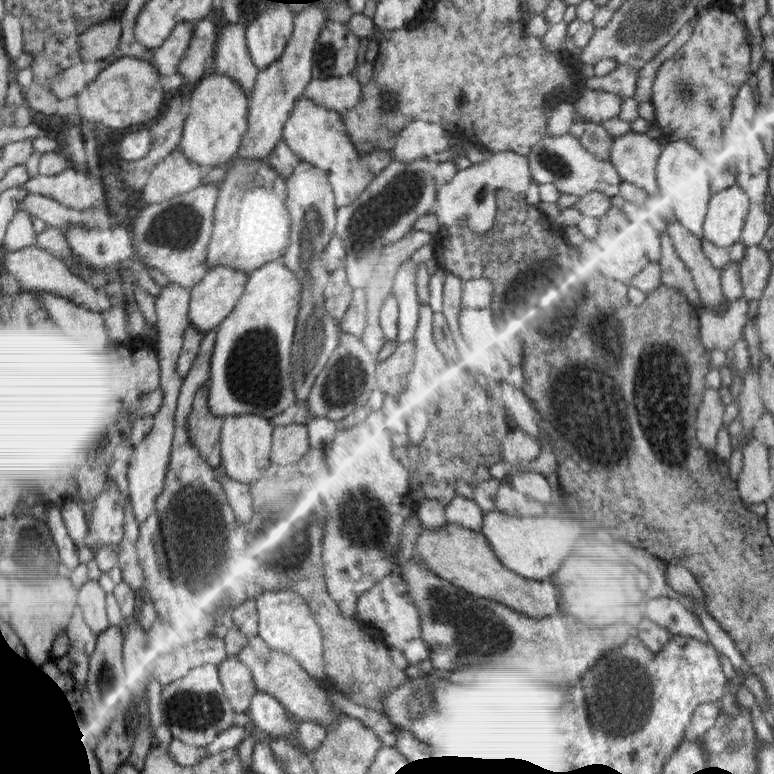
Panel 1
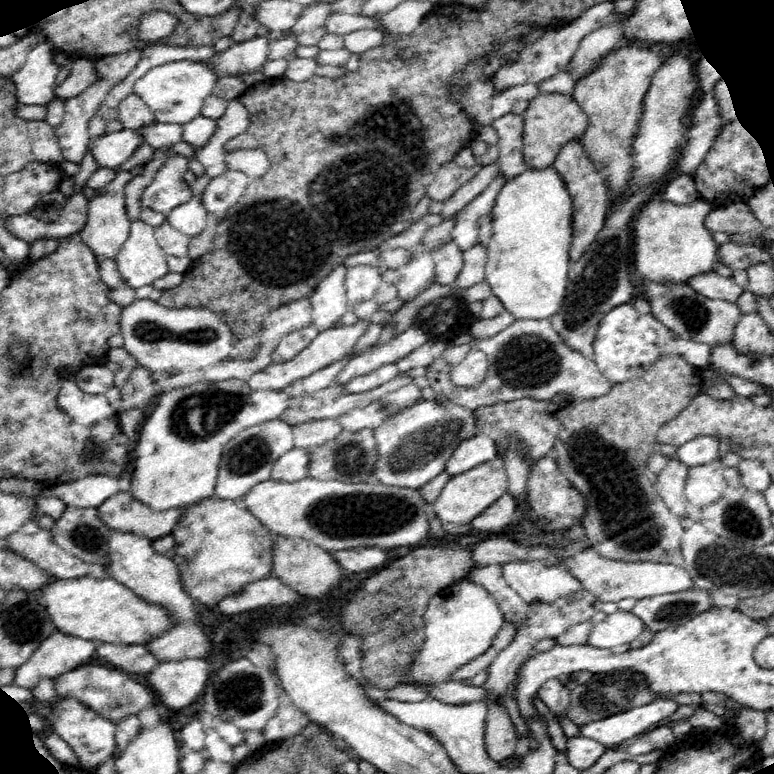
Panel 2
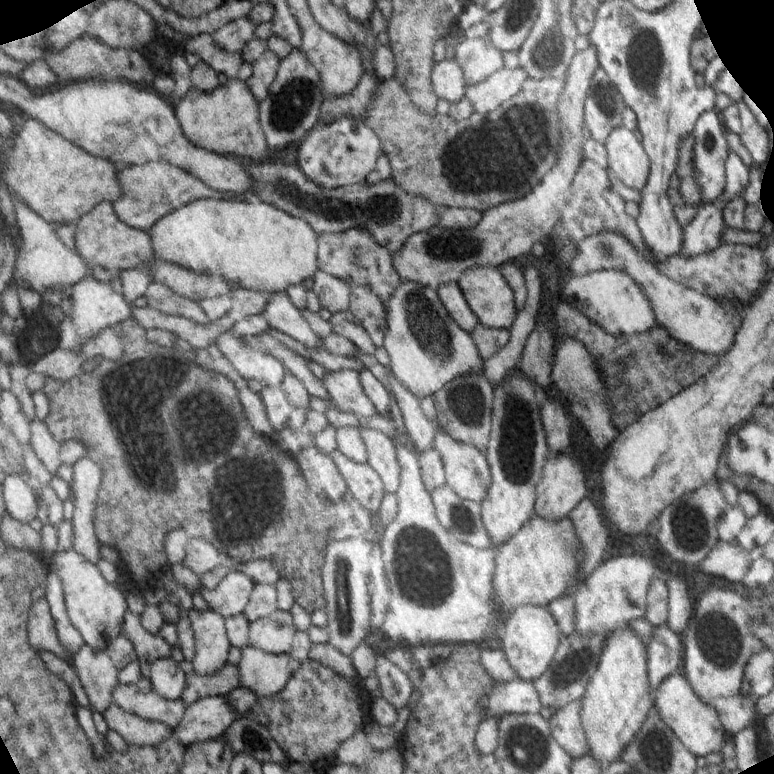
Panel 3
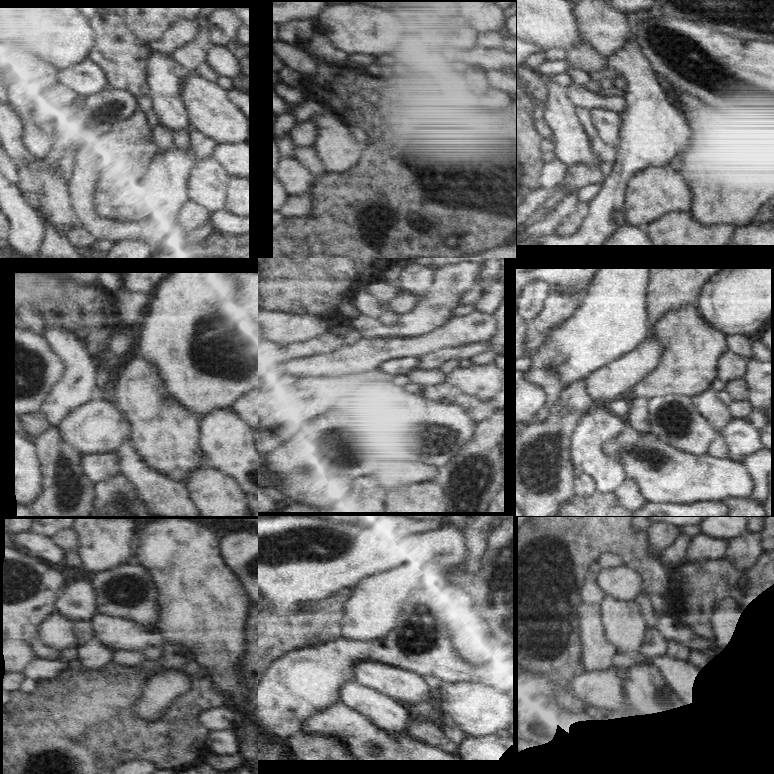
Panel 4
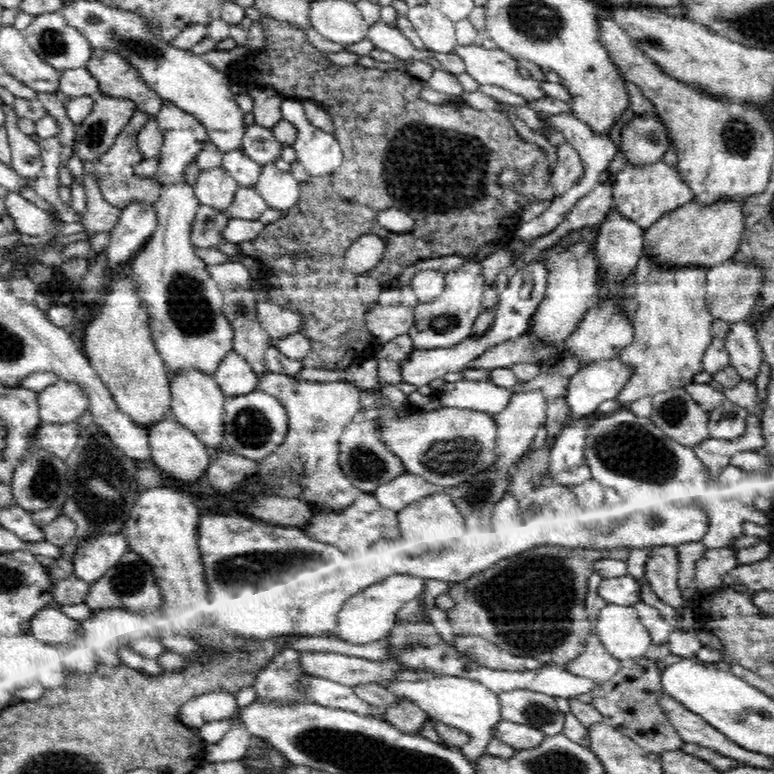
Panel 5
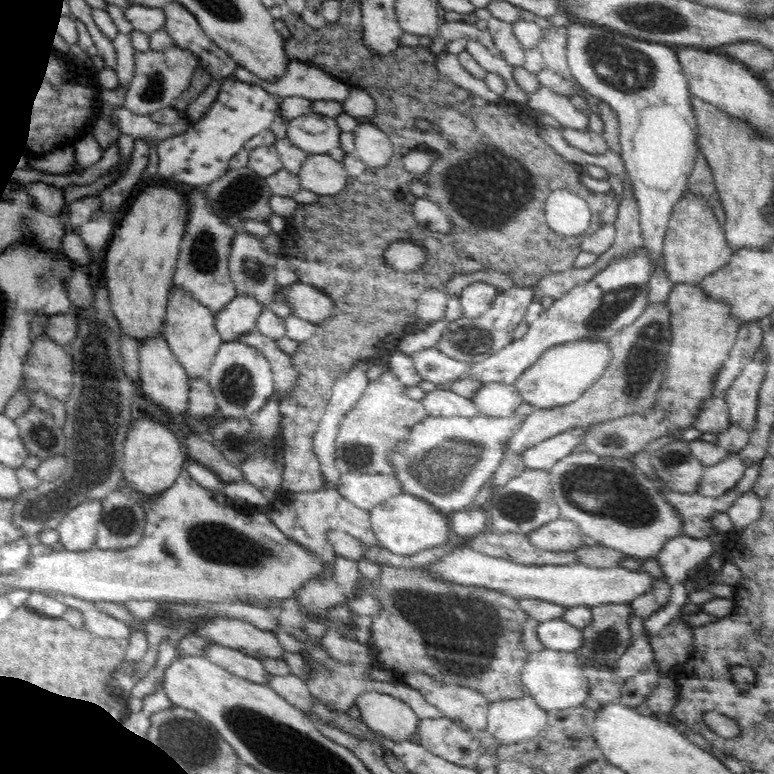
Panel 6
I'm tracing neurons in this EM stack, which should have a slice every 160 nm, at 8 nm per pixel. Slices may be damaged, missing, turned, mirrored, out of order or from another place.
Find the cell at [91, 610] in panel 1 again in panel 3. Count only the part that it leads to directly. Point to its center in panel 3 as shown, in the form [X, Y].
[626, 157]

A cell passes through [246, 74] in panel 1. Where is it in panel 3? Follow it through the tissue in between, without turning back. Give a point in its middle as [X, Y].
[699, 728]

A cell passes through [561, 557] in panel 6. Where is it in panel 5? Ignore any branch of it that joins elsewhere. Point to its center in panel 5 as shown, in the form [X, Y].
[545, 505]

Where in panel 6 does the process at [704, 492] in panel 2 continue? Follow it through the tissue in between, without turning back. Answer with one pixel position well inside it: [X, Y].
[555, 680]

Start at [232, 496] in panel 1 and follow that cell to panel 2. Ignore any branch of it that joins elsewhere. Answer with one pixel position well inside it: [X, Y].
[497, 517]

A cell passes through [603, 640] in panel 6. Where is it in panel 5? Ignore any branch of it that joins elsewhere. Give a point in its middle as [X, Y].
[662, 566]

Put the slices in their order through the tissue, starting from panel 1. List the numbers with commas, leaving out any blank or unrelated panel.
1, 2, 3, 4, 5, 6

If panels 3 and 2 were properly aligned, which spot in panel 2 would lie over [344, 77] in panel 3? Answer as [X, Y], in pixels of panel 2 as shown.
[699, 359]

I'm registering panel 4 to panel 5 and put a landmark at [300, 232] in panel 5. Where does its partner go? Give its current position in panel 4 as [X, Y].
[318, 232]

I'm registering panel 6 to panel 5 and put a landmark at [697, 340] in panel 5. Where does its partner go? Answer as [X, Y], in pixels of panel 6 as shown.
[708, 405]

